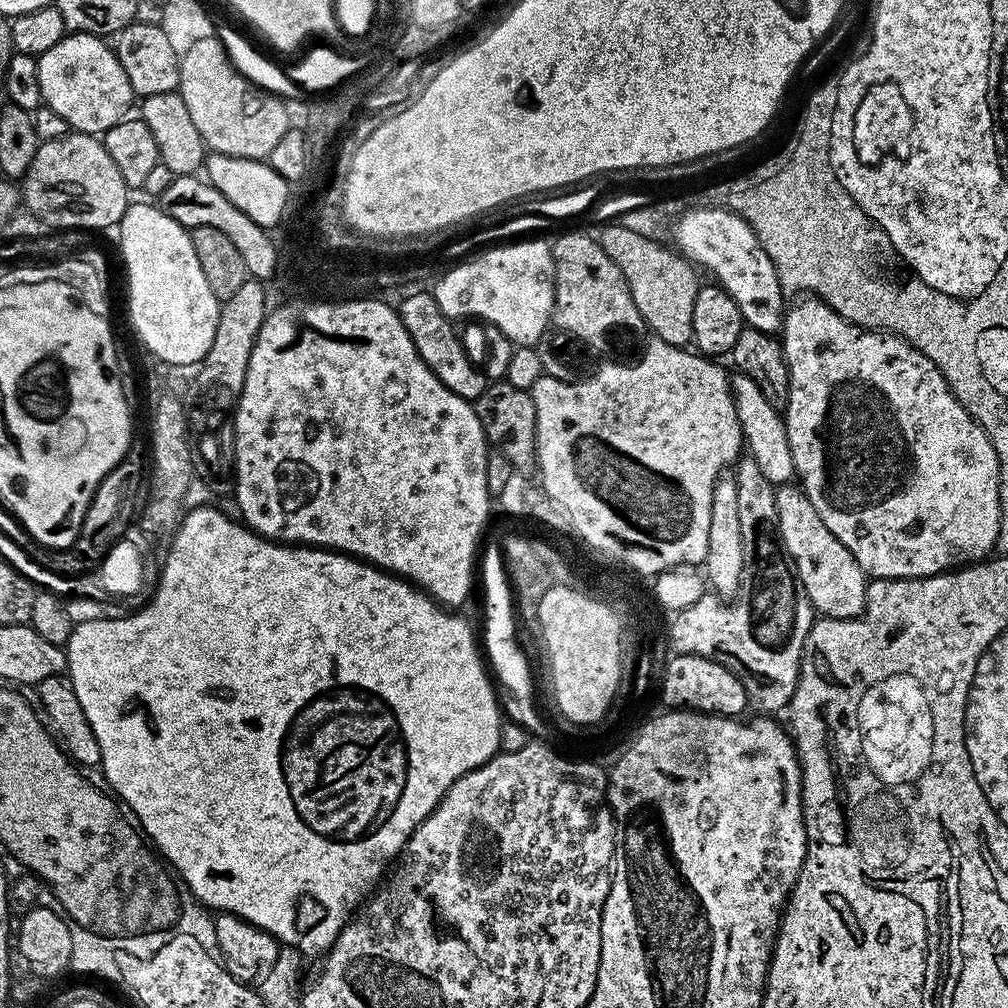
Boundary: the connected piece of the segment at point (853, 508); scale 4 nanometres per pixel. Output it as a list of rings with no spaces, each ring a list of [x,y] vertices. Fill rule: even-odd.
[[[804,298],[801,304],[796,304],[787,309],[784,313],[784,327],[782,329],[782,343],[784,346],[784,357],[788,363],[788,373],[790,374],[790,398],[788,404],[781,409],[770,406],[770,402],[764,395],[762,390],[757,386],[751,378],[736,374],[731,377],[732,397],[736,403],[738,410],[738,422],[742,426],[742,434],[746,441],[746,452],[754,458],[754,462],[758,462],[758,467],[762,470],[762,474],[766,474],[768,481],[774,486],[784,486],[789,483],[788,480],[795,470],[800,475],[798,480],[799,487],[803,488],[805,494],[810,498],[810,506],[814,506],[814,510],[818,510],[818,518],[822,518],[822,522],[826,522],[826,530],[830,530],[830,534],[834,534],[834,538],[838,538],[838,542],[842,542],[842,546],[846,546],[846,550],[850,550],[850,554],[854,554],[854,558],[858,562],[858,566],[862,566],[862,570],[869,576],[878,580],[910,580],[922,576],[936,576],[939,572],[950,572],[957,568],[963,568],[967,565],[977,563],[989,555],[996,547],[996,539],[998,538],[998,530],[1000,529],[1000,464],[996,461],[994,454],[994,446],[990,442],[988,435],[982,430],[982,426],[976,419],[969,414],[958,402],[958,398],[950,390],[950,386],[946,382],[946,378],[938,370],[938,366],[934,366],[934,362],[930,362],[926,358],[926,354],[922,354],[914,346],[910,346],[910,342],[906,342],[902,336],[894,336],[890,332],[882,332],[879,330],[865,330],[859,328],[856,324],[852,324],[849,320],[844,320],[830,306],[823,304],[821,300],[815,298]]]

